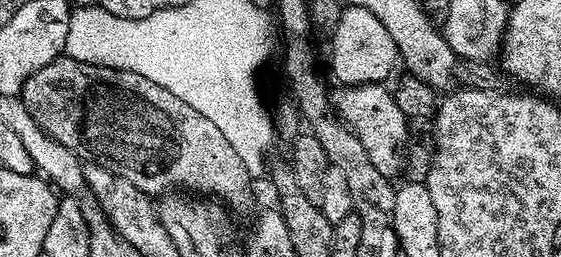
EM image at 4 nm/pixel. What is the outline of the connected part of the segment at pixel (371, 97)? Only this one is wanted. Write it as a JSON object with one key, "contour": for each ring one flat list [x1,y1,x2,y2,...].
{"contour":[[384,83,379,84,350,84,338,87,332,93,331,100,341,121,349,127,359,142,375,162,379,174,390,178,402,175,407,164,407,149,409,146,409,121,406,120,403,110,395,102,392,91]]}

